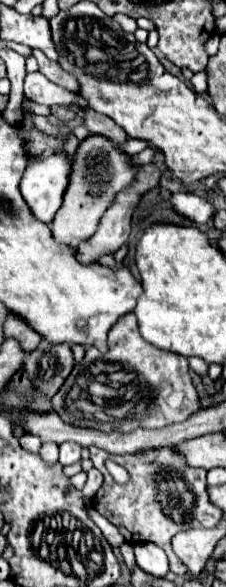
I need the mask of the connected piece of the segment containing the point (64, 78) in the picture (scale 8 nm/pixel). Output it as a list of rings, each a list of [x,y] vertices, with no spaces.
[[[33,50],[33,56],[37,58],[37,64],[39,64],[39,72],[43,76],[47,76],[51,82],[55,82],[57,86],[65,88],[65,90],[71,90],[71,92],[79,92],[79,84],[75,80],[73,74],[65,72],[57,62],[51,62],[49,58],[45,58],[45,54],[41,50]]]

